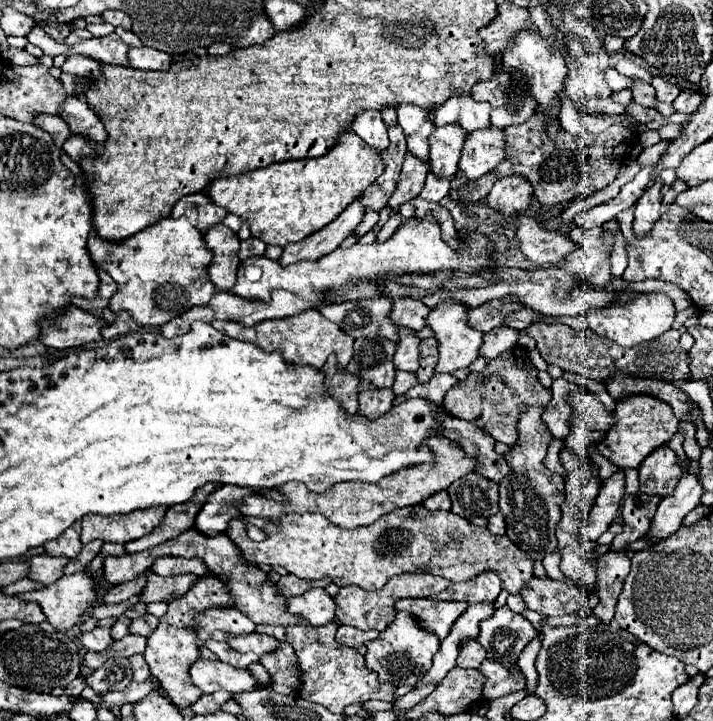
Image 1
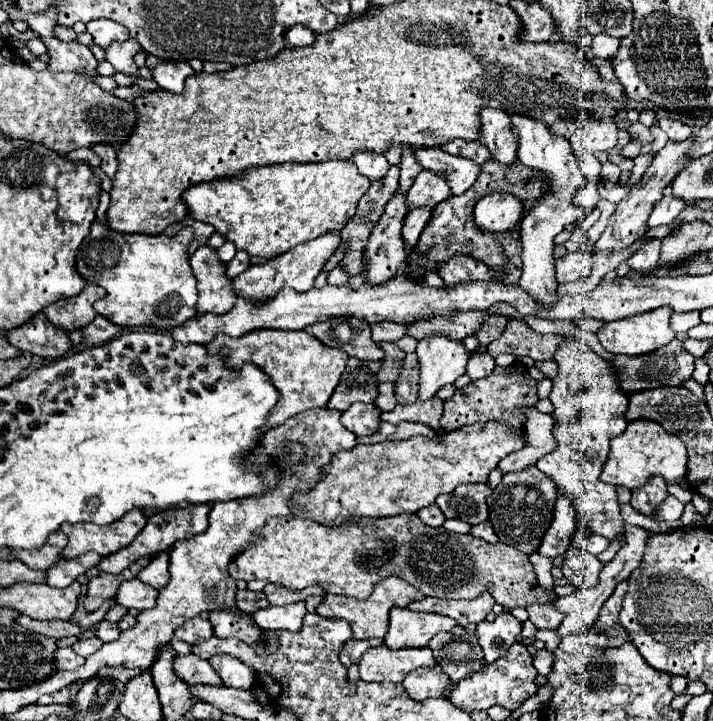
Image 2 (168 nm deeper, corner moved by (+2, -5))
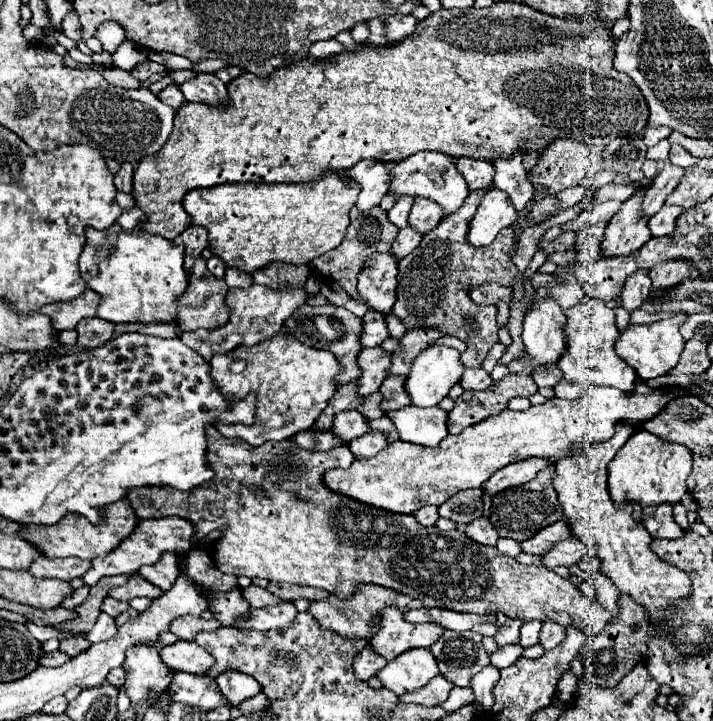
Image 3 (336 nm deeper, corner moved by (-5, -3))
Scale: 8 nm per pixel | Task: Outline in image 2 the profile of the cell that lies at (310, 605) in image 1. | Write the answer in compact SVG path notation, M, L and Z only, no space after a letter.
M299 601L299 603L291 603L291 605L283 605L283 607L271 605L267 609L259 609L253 613L253 619L263 631L275 631L275 629L299 631L305 613L307 613L305 603Z

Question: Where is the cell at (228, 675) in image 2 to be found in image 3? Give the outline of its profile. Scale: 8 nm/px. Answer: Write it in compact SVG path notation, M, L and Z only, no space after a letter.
M228 669L224 673L220 673L216 677L216 683L220 687L220 691L224 693L224 697L230 701L230 705L238 705L248 697L254 697L256 693L260 693L260 685L254 677L248 677L242 671L236 669Z

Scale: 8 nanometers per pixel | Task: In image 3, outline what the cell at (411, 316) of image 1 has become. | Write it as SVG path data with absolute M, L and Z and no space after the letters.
M368 311L364 315L364 333L360 337L364 347L376 347L382 345L384 339L388 339L388 325L386 325L386 317L378 311Z

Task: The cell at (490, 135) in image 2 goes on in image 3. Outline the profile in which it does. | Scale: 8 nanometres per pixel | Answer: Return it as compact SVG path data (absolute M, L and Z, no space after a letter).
M514 153L508 159L496 159L494 165L494 187L506 191L516 211L522 211L532 199L532 183L528 181L528 173L522 167L522 153Z

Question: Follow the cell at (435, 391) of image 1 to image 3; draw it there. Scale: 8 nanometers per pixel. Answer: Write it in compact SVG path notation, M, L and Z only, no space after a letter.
M408 405L398 411L388 411L386 415L396 425L400 439L408 443L436 447L448 435L446 429L448 413L442 407L426 409L426 407Z

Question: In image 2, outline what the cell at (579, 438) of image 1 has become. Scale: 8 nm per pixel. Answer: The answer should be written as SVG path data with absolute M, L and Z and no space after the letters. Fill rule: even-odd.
M565 337L565 343L557 347L557 355L553 359L557 363L557 375L551 379L553 389L549 393L549 401L555 407L553 435L557 439L557 447L553 453L539 459L537 467L557 485L561 495L571 499L583 529L613 541L615 537L623 537L625 523L619 513L617 489L601 483L599 475L609 455L609 441L621 435L627 427L625 407L629 405L629 397L621 391L621 387L617 387L617 377L609 363L593 353L585 341ZM579 411L583 411L581 417L577 417Z

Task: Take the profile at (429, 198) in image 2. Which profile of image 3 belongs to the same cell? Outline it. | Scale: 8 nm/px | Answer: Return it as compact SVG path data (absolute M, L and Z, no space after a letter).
M416 197L412 211L410 211L410 225L416 227L422 233L428 233L430 229L434 229L438 225L438 221L444 217L444 211L440 209L440 205L436 201L430 201L426 197Z

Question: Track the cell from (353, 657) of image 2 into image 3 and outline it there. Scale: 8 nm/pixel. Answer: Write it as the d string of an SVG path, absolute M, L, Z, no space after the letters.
M370 645L366 649L362 649L356 657L354 657L354 675L362 681L368 681L372 675L376 675L376 671L380 671L386 665L384 657L378 655Z

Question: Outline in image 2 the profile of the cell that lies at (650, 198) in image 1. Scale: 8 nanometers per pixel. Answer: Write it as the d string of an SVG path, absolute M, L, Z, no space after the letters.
M661 239L647 241L633 257L627 259L629 269L631 271L653 271L653 267L659 261L659 249L661 249Z

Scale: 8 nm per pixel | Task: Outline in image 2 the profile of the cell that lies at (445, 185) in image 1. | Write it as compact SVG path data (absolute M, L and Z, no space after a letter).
M423 207L423 209L415 209L415 211L409 211L405 221L403 221L403 229L401 229L401 235L403 235L403 241L405 241L405 249L411 249L415 247L425 223L431 219L431 209Z

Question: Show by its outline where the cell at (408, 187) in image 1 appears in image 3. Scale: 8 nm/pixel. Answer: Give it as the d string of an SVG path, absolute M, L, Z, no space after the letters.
M372 253L358 277L358 293L370 309L384 315L390 313L396 301L398 259L392 253Z

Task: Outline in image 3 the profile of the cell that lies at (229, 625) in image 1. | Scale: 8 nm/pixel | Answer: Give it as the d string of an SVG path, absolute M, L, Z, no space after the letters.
M184 615L184 617L178 617L176 621L172 621L170 625L170 631L174 635L178 635L180 639L184 641L192 641L196 637L196 633L200 631L214 631L220 627L220 621L216 619L202 619L202 617L192 617L192 615Z

